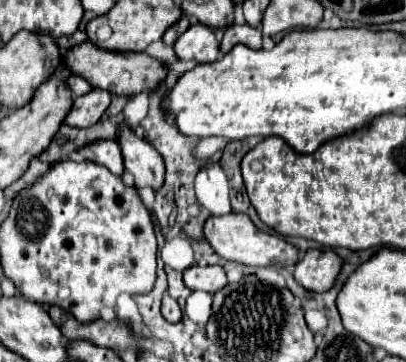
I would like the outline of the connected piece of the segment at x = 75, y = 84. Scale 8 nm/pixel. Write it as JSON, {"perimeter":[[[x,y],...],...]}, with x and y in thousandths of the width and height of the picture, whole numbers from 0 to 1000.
{"perimeter":[[[175,207],[170,218],[165,218],[165,229],[160,229],[170,246],[175,246],[175,257],[180,257],[180,268],[195,268],[195,262],[209,262],[209,257],[219,257],[229,240],[204,218],[204,213],[190,213],[190,207]]]}

